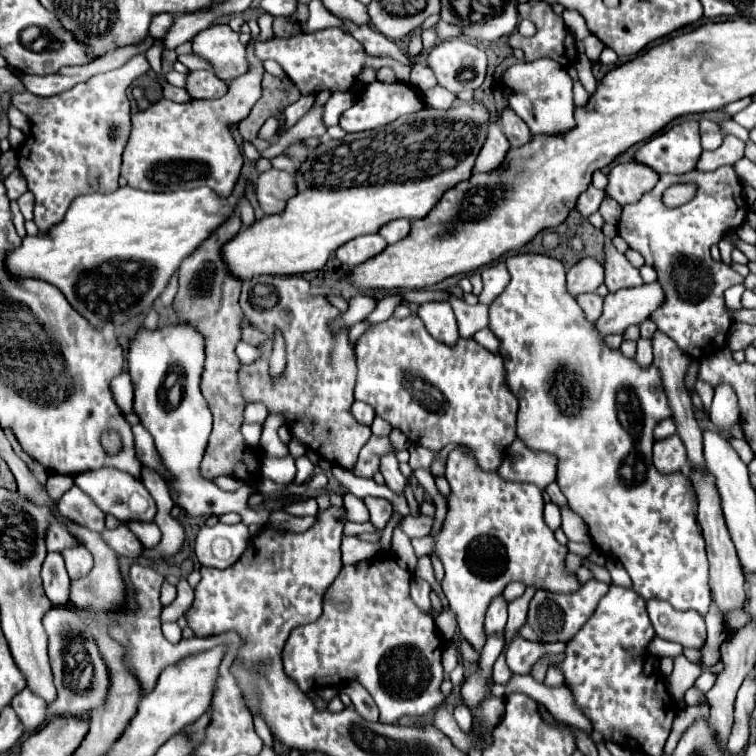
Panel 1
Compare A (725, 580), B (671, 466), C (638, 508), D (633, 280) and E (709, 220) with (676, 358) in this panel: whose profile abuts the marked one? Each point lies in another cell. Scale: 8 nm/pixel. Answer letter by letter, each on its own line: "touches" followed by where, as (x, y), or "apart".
A: touches (698, 472)
B: touches (684, 448)
C: touches (663, 389)
D: apart
E: touches (675, 342)

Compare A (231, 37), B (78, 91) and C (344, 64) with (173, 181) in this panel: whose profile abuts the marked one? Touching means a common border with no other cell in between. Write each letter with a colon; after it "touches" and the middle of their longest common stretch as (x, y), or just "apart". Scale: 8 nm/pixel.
A: touches (247, 68)
B: touches (126, 145)
C: touches (256, 55)

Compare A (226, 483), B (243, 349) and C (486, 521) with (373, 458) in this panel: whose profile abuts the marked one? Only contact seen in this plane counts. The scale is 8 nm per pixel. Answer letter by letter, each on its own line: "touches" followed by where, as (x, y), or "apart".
A: apart
B: apart
C: apart

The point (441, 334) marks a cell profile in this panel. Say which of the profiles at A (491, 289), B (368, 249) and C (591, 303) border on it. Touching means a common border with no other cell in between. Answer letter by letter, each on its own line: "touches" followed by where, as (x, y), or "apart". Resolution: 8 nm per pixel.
A: apart
B: apart
C: apart

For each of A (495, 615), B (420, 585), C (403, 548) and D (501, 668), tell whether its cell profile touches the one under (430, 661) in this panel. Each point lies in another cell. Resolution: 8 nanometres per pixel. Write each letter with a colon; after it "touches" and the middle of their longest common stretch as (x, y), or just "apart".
A: apart
B: touches (412, 597)
C: touches (399, 564)
D: apart

